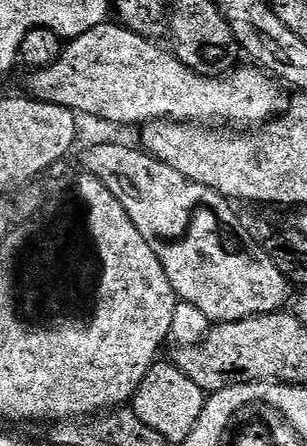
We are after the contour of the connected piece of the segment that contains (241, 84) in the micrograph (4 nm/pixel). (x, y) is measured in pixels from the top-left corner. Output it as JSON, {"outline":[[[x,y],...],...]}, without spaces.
{"outline":[[[104,23],[98,25],[97,27],[93,27],[93,31],[85,31],[85,35],[77,35],[76,37],[70,38],[70,40],[64,44],[61,55],[57,59],[57,63],[53,63],[44,69],[34,70],[34,72],[30,74],[30,96],[39,101],[48,101],[51,104],[59,104],[61,107],[71,109],[75,114],[84,113],[85,115],[100,116],[101,119],[112,120],[115,123],[138,127],[146,125],[149,121],[166,120],[194,123],[204,127],[259,127],[280,116],[289,104],[288,98],[286,96],[283,98],[283,92],[285,92],[284,86],[262,67],[251,67],[255,69],[242,69],[242,67],[236,67],[225,77],[202,77],[201,75],[194,73],[189,67],[185,67],[185,63],[181,63],[174,52],[167,50],[166,53],[161,46],[154,45],[154,43],[151,42],[152,38],[150,36],[135,33],[132,29],[125,28],[121,23],[114,23],[115,25],[111,24],[112,23]]]}

